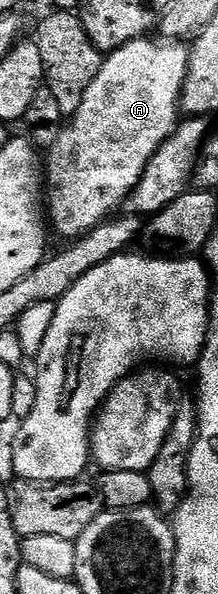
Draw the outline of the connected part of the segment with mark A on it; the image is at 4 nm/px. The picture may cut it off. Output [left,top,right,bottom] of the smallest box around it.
[44,38,190,238]

